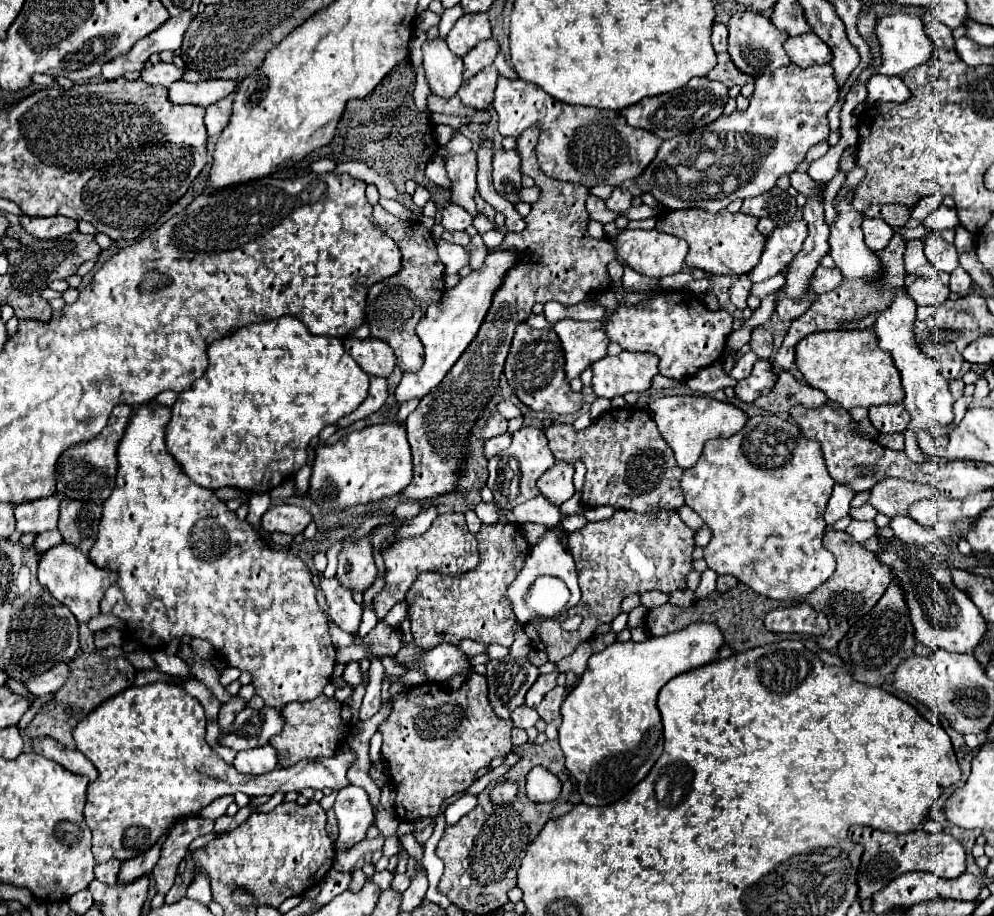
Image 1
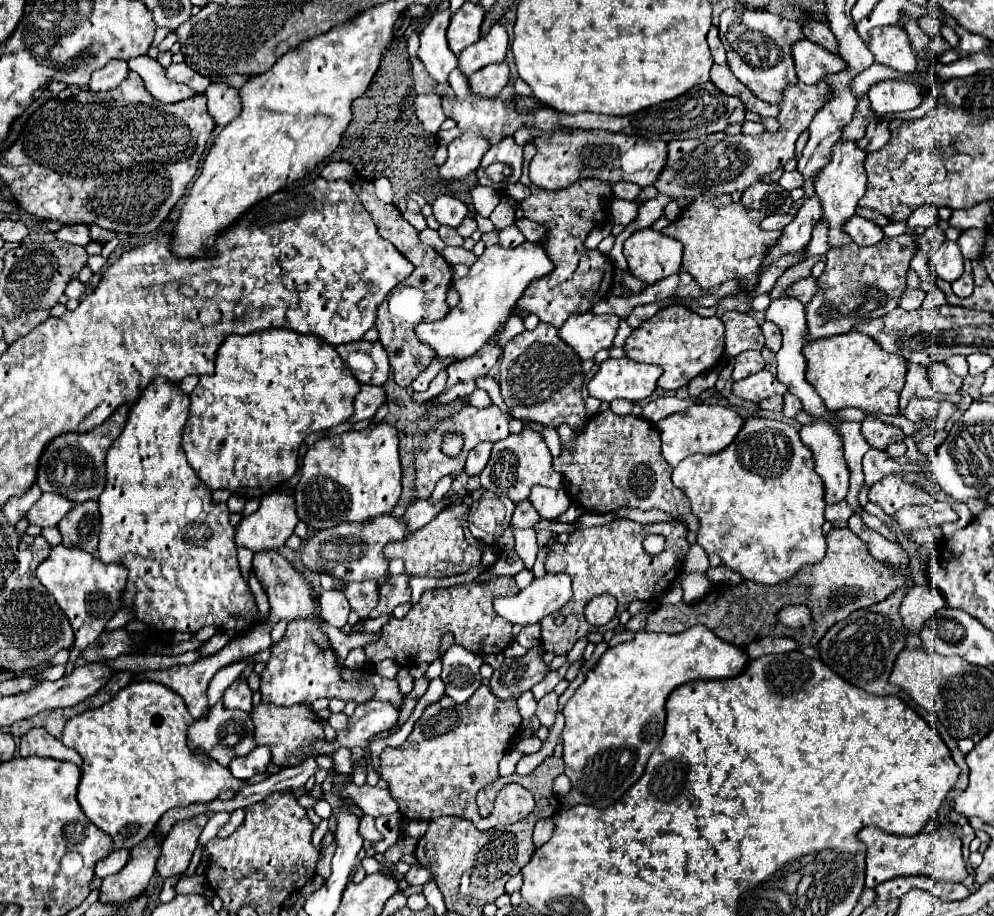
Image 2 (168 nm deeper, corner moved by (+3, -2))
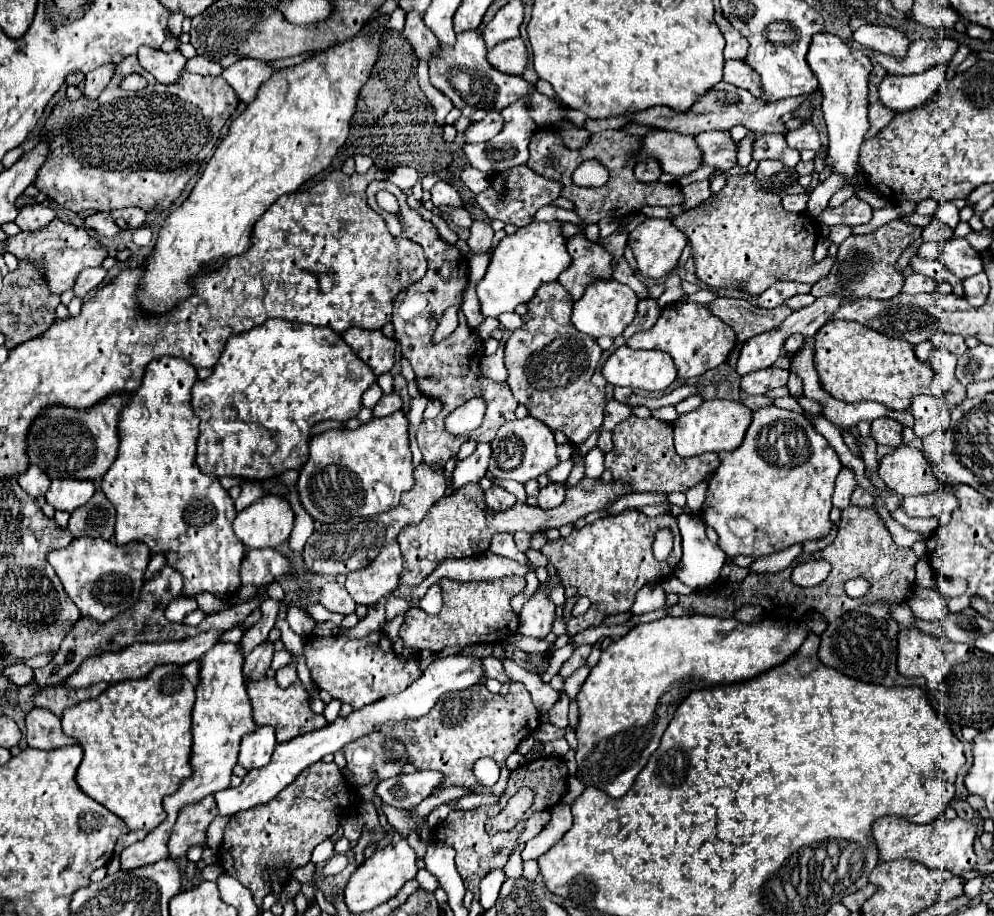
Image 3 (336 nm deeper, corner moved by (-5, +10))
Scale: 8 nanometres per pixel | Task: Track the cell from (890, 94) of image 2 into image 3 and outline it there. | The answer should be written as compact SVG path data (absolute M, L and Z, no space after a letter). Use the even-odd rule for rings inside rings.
M943 62L911 76L885 76L879 84L879 102L893 112L919 108L939 90L947 68L949 62Z

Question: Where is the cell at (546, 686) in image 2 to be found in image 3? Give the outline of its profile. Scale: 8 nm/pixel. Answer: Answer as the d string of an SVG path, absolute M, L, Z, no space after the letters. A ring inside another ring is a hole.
M579 646L575 652L573 652L573 656L563 664L563 668L561 668L561 676L569 676L569 674L573 674L577 668L581 668L583 664L585 664L585 660L587 660L587 656L589 656L589 652L591 652L591 646Z

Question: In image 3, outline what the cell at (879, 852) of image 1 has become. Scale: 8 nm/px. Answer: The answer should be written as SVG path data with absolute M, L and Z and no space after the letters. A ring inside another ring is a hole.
M883 816L883 818L877 818L873 824L873 836L879 846L879 856L883 862L897 860L897 858L909 858L929 868L945 868L945 870L953 870L953 868L973 870L975 860L977 860L973 852L975 834L977 834L975 824L961 820L961 818L955 818L955 820L937 818L931 824L919 826L899 816Z

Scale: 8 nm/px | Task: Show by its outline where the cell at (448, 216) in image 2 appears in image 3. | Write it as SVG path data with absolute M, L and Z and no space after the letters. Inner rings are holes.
M437 182L433 188L431 188L431 200L435 206L463 206L461 202L461 196L457 194L457 190L447 184L447 182Z

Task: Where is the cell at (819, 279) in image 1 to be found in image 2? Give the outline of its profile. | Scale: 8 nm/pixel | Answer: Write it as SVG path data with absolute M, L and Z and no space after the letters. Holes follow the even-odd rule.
M815 276L801 278L801 280L797 280L793 286L789 286L785 294L795 296L795 298L799 298L803 304L807 304L807 302L813 298L813 294L817 294L817 278L815 278Z

